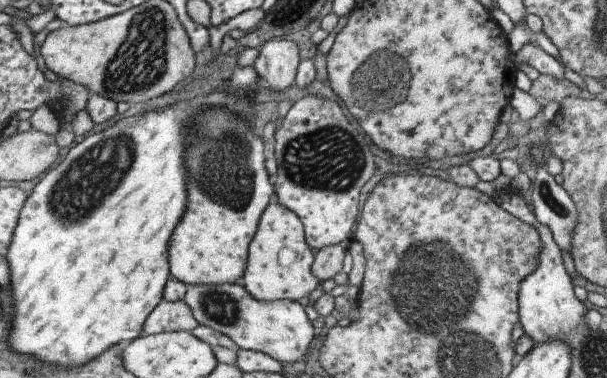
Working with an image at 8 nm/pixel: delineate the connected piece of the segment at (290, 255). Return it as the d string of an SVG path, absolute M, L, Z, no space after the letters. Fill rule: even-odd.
M268 204L248 244L246 267L240 284L258 301L298 301L308 293L312 297L319 292L320 282L310 273L313 261L312 251L304 241L304 232L300 220L280 204Z

